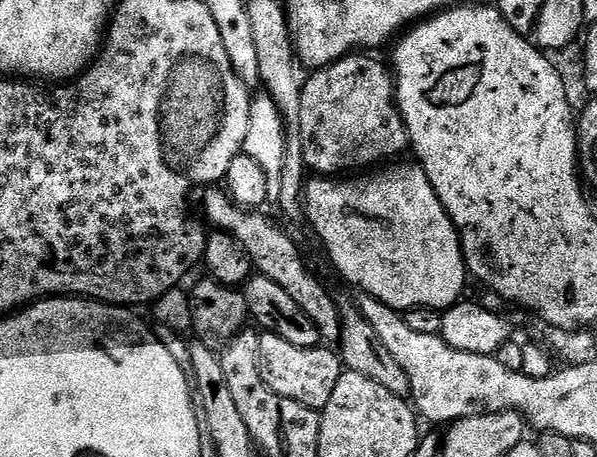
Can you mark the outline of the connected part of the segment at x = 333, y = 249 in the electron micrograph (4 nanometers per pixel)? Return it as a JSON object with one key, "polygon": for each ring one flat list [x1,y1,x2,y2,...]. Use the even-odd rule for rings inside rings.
{"polygon":[[409,162,387,166,383,175,370,173,365,177,311,178,304,192,304,213,310,217,335,269,352,286,366,291,362,293,369,298,379,299,384,305,403,313,414,307,445,309,463,298,462,290,468,280,462,243,458,240,458,231,450,220,450,214,444,209,440,197,436,197,436,189,432,189,432,181,428,181,428,173,424,173,417,162]]}

